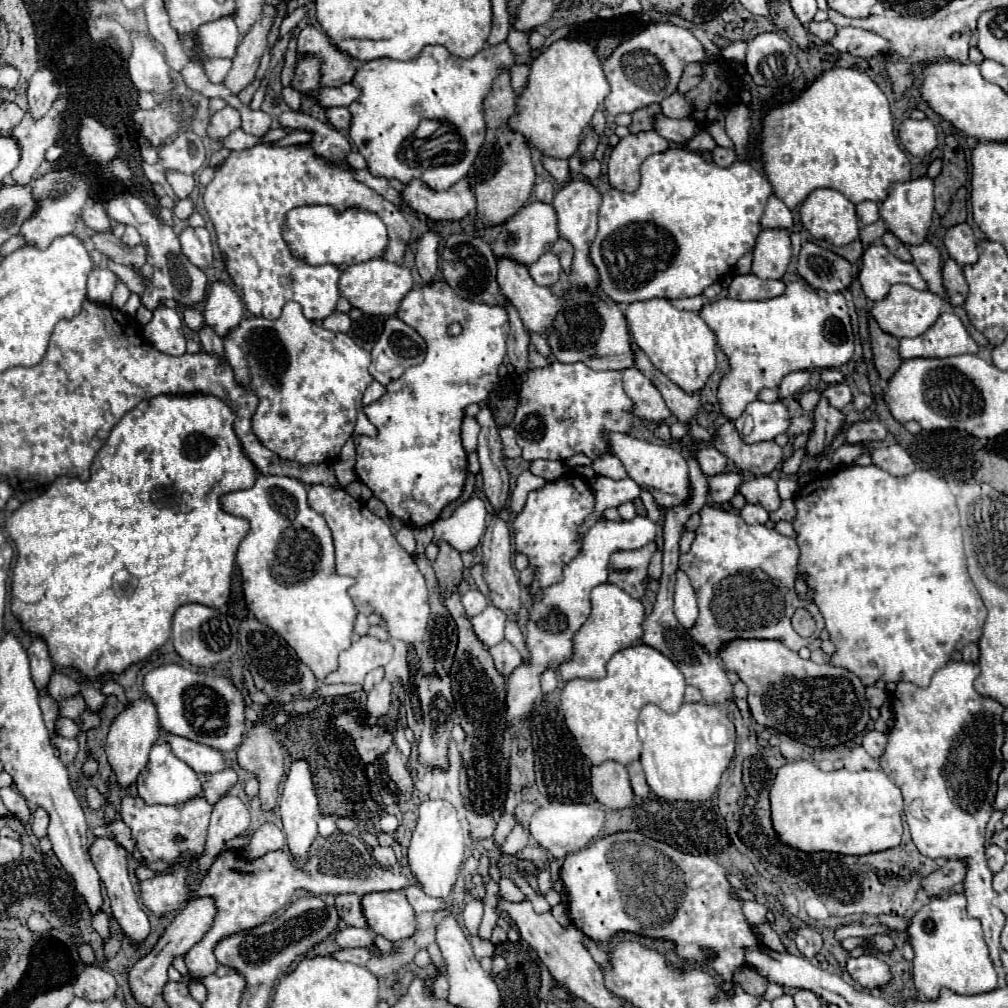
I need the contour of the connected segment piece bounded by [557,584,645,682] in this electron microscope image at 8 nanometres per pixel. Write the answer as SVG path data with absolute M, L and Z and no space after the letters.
M613 584L595 586L591 590L591 614L585 620L585 624L573 634L573 656L567 662L561 662L557 668L561 680L569 682L575 678L587 680L603 678L609 658L641 638L643 618L645 610L639 600L631 598L627 592L619 590Z

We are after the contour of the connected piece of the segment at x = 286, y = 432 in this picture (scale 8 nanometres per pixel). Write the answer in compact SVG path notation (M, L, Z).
M287 302L279 320L245 318L223 344L225 360L233 368L237 384L253 390L259 398L259 406L251 420L257 440L283 460L299 464L335 462L345 442L353 436L363 392L373 382L373 376L369 374L371 354L359 348L347 334L325 330L317 322L307 320L297 302Z

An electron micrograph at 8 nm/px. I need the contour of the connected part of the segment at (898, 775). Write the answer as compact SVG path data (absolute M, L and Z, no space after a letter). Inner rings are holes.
M949 662L939 668L927 688L919 688L911 682L899 682L891 698L895 726L887 732L887 748L881 758L881 768L903 792L903 812L911 830L911 838L917 850L927 858L953 858L967 862L967 874L963 880L963 894L967 898L967 914L977 918L985 932L985 942L997 970L999 960L999 936L1003 930L1005 914L997 908L997 892L991 888L991 870L985 858L985 826L993 812L995 786L1003 770L1001 744L1005 724L1001 722L1003 706L991 698L983 698L975 692L973 682L979 676L979 666L965 662Z

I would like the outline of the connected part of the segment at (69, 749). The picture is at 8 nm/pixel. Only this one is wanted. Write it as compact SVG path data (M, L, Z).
M55 736L53 738L53 746L59 748L63 762L71 762L75 758L77 750L79 750L77 748L77 740L67 740L67 738L61 738L61 736Z

